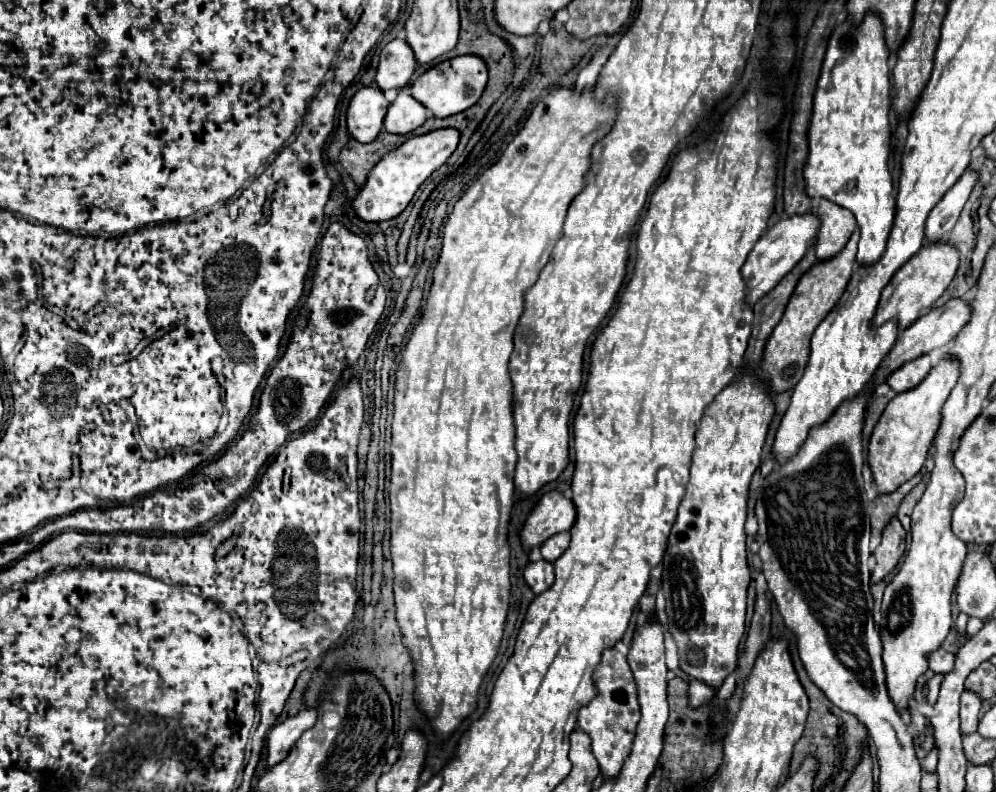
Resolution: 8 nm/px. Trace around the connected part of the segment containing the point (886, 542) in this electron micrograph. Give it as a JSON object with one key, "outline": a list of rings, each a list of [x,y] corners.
{"outline":[[[892,517],[882,531],[882,543],[876,547],[876,567],[872,571],[872,581],[880,583],[900,561],[906,549],[906,531],[900,525],[898,517]]]}

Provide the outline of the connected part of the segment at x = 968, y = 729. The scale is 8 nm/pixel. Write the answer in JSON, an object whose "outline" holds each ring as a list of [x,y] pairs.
{"outline":[[[966,689],[962,693],[962,701],[960,701],[960,731],[962,733],[974,733],[978,727],[978,711],[980,711],[980,695]]]}

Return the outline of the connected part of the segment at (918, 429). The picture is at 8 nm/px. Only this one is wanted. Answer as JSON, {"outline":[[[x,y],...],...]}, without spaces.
{"outline":[[[944,357],[938,361],[936,367],[930,369],[928,377],[920,385],[898,393],[886,405],[872,431],[868,445],[868,463],[878,485],[878,493],[892,493],[898,485],[902,485],[922,469],[928,455],[928,447],[932,445],[932,439],[942,421],[942,405],[954,389],[958,373],[960,363],[956,363],[956,359],[952,357]]]}

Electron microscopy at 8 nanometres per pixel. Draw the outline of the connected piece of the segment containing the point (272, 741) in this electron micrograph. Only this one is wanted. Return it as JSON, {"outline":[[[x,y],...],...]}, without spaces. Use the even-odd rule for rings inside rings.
{"outline":[[[304,707],[298,715],[278,723],[272,729],[272,733],[268,735],[268,747],[266,747],[268,749],[268,765],[270,767],[280,763],[282,759],[286,759],[286,755],[294,749],[294,745],[300,739],[300,735],[306,729],[314,727],[316,717],[318,717],[316,707]]]}

